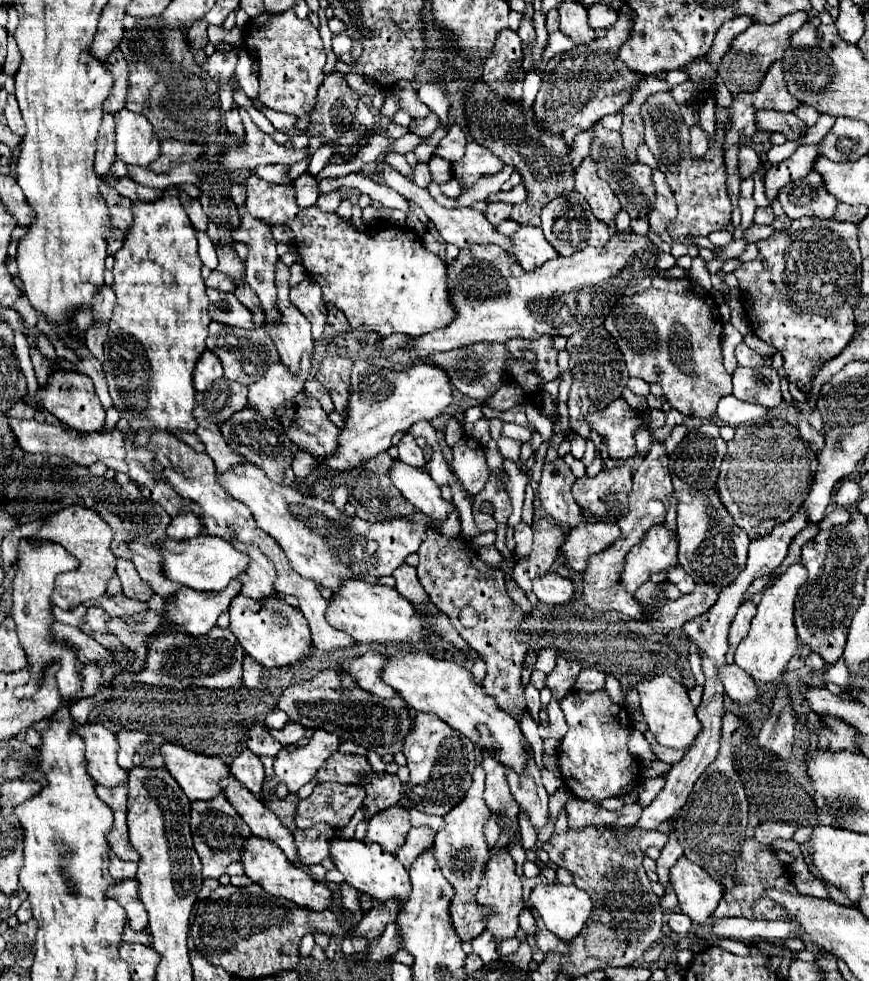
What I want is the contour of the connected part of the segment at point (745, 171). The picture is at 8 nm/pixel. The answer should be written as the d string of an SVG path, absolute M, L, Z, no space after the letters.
M741 148L741 164L739 164L739 178L741 180L745 180L745 178L749 178L753 172L755 172L755 168L759 166L761 162L759 162L759 156L757 156L757 152L753 150L753 148Z

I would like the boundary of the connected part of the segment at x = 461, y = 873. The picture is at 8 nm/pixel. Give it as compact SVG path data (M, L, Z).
M479 730L481 738L475 746L475 772L473 772L473 784L467 790L465 798L445 816L445 826L435 834L435 858L439 858L443 876L451 882L451 886L455 888L455 898L451 902L451 920L453 926L459 934L459 938L463 942L471 942L475 936L479 936L485 926L487 926L487 908L479 908L477 904L477 890L479 890L479 882L483 878L483 870L489 862L489 846L483 834L483 826L485 822L491 818L491 810L487 808L485 800L483 800L483 790L485 790L485 770L481 766L483 762L483 752L485 750L499 750L499 746L495 744L495 740L491 738L491 734L487 734L487 730Z

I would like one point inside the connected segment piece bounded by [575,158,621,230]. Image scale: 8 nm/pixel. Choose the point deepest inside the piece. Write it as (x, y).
(605, 206)

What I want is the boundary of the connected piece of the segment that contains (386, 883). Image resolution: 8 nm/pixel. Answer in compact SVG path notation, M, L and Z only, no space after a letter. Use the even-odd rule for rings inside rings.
M333 834L329 838L329 852L335 868L345 876L345 882L349 882L355 890L363 890L379 902L385 902L389 898L399 898L403 904L407 900L407 894L411 892L407 870L399 860L395 860L393 854L385 852L379 844L367 846L355 838L343 838L339 834Z

